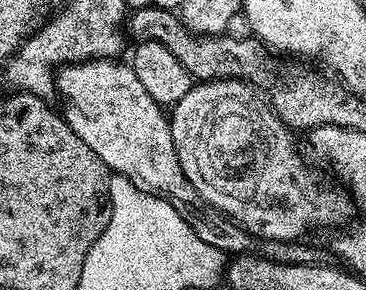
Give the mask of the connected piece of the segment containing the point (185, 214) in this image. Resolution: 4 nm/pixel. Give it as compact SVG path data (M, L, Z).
M103 58L70 62L57 69L56 92L59 97L62 95L62 104L66 107L66 112L64 111L66 123L106 163L111 173L128 178L140 190L159 196L161 200L167 200L172 210L176 210L176 214L180 214L180 218L184 218L184 222L188 222L188 226L196 230L196 238L200 238L200 242L208 242L208 246L216 246L227 254L238 251L241 253L243 251L241 248L245 246L246 240L248 241L242 225L235 224L219 208L207 204L200 190L196 190L196 186L188 182L188 174L184 174L184 166L180 166L180 158L176 154L170 121L163 105L157 104L152 94L144 90L144 85L141 84L140 78L136 78L129 63L118 63L122 62L114 58Z

